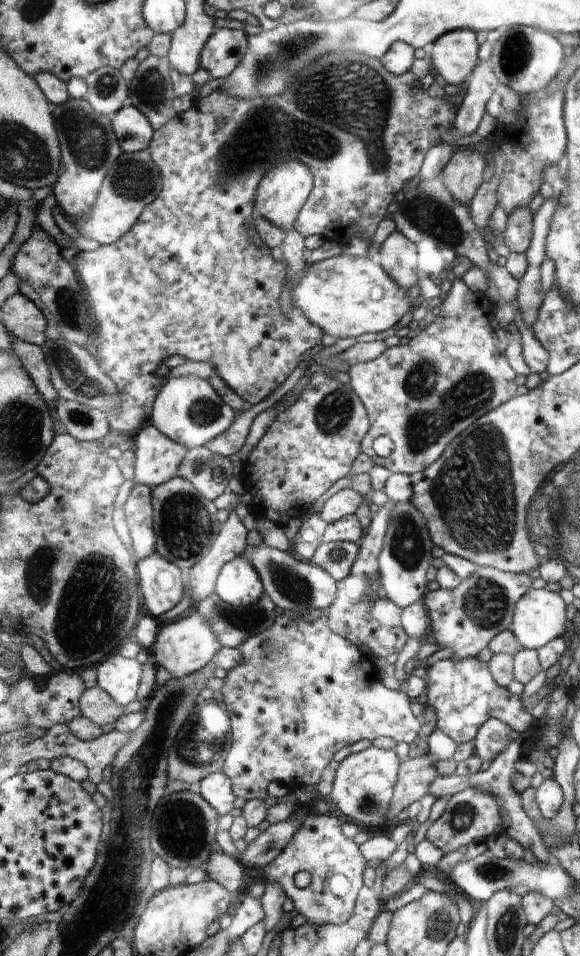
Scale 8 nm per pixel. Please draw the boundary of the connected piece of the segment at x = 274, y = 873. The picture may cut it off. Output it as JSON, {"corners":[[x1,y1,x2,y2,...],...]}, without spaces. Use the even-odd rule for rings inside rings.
{"corners":[[316,814,307,816,298,826,293,840,263,871,267,877,266,884,278,884,292,900,296,912,306,918,306,923,324,926,341,925,352,918,358,890,363,887,362,872,366,866,368,860,364,860,358,846,340,832,340,822,333,815],[298,872,310,874,310,884,306,888,298,888,294,883]]}

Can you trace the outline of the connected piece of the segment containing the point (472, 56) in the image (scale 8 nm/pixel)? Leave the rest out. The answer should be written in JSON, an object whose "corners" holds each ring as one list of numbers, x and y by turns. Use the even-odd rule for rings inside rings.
{"corners":[[454,30,442,35,428,48,435,76,444,80,444,84,462,86,466,78,478,64,476,58,478,44,472,30]]}

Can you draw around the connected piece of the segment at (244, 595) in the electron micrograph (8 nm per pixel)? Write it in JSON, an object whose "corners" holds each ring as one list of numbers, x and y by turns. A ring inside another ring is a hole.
{"corners":[[236,558,224,566,220,580,218,580,217,593,231,605,239,608,254,606,264,594,260,576,252,564,244,558]]}

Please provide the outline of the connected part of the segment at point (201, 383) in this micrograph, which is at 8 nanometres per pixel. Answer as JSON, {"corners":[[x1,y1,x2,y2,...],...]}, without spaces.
{"corners":[[180,376,171,378,162,388,152,420,166,435,187,446,188,449,207,447,218,436,226,434,238,420,238,410,234,410,209,379,194,378,194,376]]}

